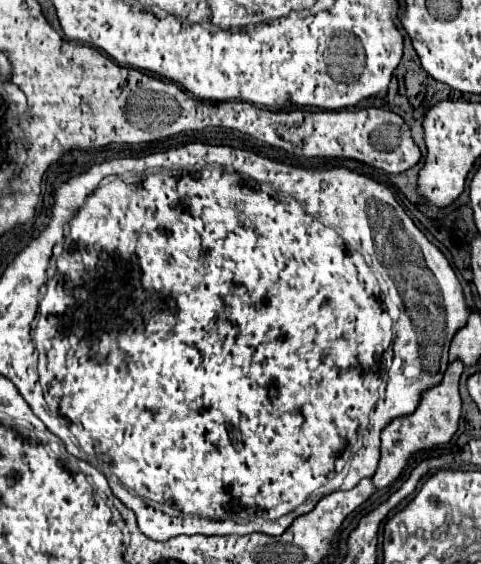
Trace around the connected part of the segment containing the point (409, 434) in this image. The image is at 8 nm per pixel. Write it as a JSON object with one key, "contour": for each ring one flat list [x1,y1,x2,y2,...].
{"contour":[[452,361,442,377,442,381,436,385,436,387,430,387,416,411,412,415,404,415,400,419,392,419,392,423,388,423,388,427,384,427,382,431,382,449,380,449,380,463,378,463,378,469,376,473,372,475,372,485,376,489,384,489,386,485,390,485,398,475,400,471,404,469,406,465,406,459,418,451,418,449,430,449,434,445,442,445,442,443,448,443,456,429,458,429,458,419,460,419,460,395,458,395,458,381,460,381,460,375,464,371,464,365,460,361]]}

